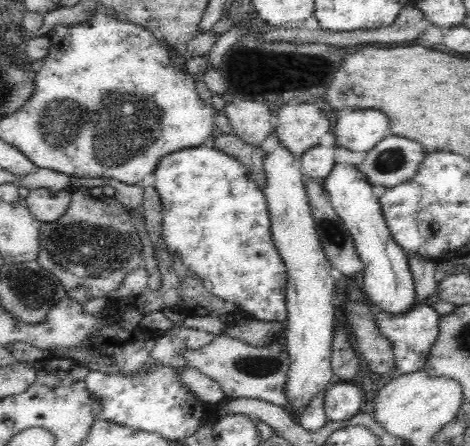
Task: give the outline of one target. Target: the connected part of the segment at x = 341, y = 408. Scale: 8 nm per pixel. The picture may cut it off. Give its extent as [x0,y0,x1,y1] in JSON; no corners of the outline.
[323,380,363,421]

